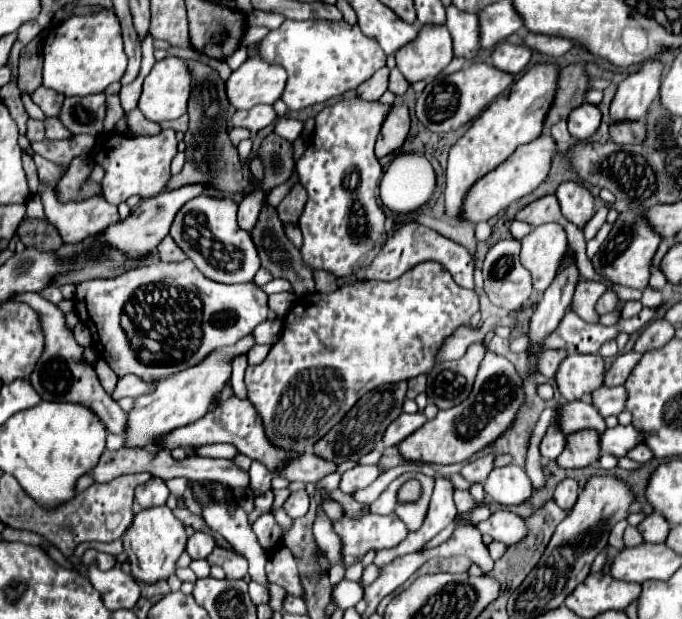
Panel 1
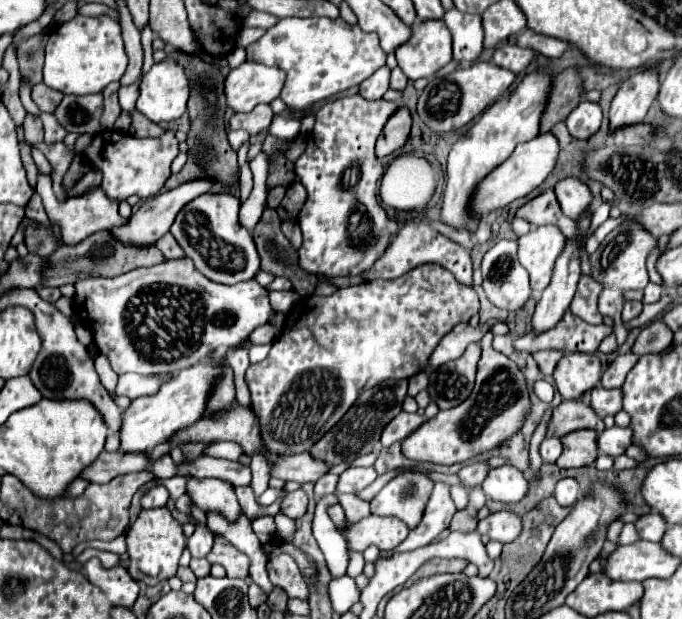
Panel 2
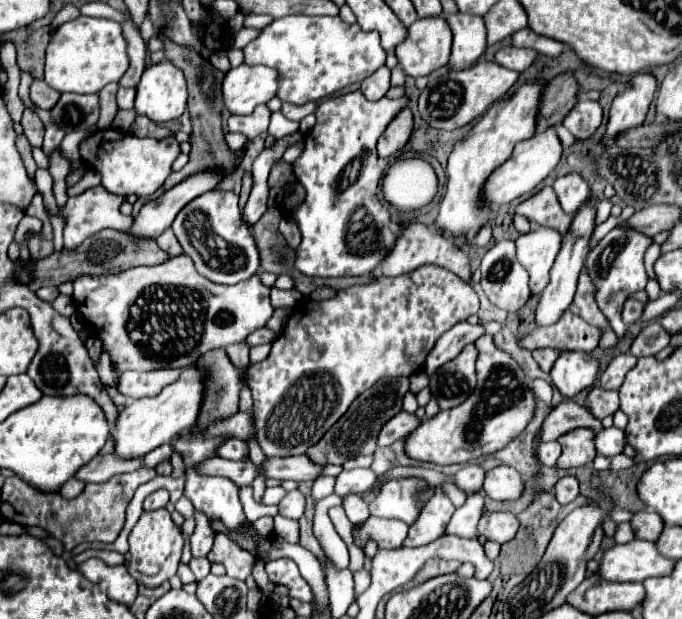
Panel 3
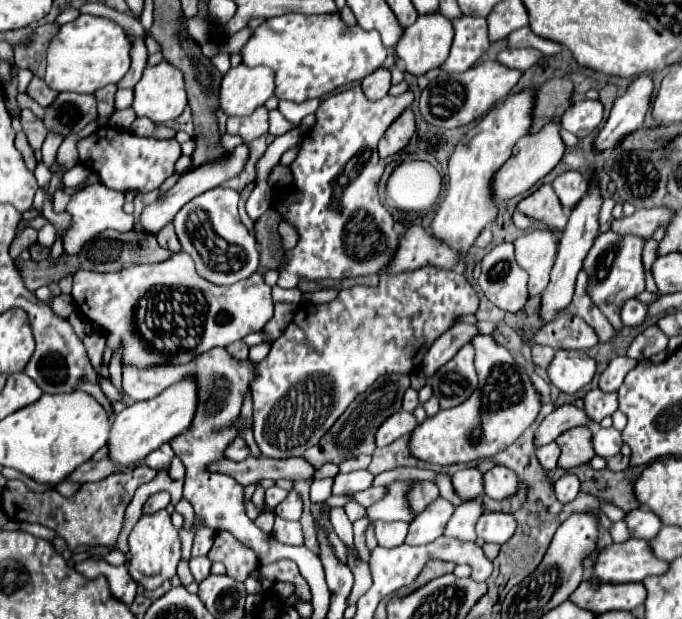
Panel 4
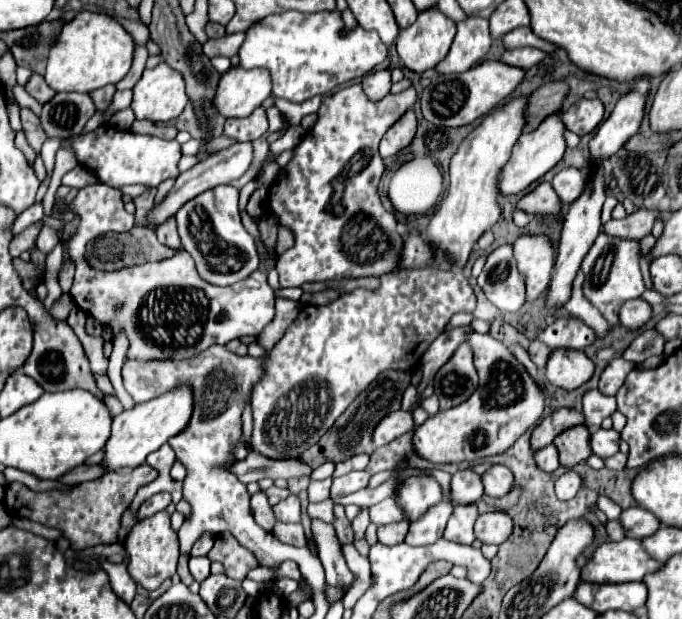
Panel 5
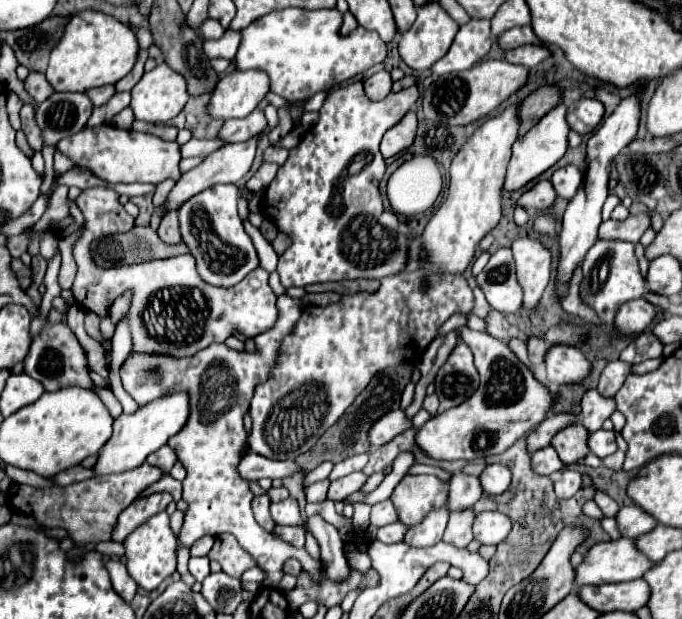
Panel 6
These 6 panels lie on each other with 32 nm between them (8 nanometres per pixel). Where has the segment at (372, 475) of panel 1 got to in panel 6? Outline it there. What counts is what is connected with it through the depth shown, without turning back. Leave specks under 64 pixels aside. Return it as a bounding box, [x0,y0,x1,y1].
[326,472,366,502]

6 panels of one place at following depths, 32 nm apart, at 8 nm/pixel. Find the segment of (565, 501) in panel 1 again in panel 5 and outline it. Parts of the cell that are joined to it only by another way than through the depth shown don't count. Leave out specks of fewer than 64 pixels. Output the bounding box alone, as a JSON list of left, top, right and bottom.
[556,470,582,500]

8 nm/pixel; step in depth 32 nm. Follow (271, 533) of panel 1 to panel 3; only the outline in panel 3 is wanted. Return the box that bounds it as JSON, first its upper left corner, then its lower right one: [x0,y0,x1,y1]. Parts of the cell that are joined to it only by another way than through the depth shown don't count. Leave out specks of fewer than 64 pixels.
[254,516,274,536]

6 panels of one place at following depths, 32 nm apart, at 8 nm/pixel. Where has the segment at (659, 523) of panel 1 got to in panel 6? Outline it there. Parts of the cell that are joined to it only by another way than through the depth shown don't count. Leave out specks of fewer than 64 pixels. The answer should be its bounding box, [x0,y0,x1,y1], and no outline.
[616,504,656,538]

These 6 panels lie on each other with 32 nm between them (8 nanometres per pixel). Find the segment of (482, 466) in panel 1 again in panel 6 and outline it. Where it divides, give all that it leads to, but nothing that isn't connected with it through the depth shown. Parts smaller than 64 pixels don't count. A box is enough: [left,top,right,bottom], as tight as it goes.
[448,472,482,512]

